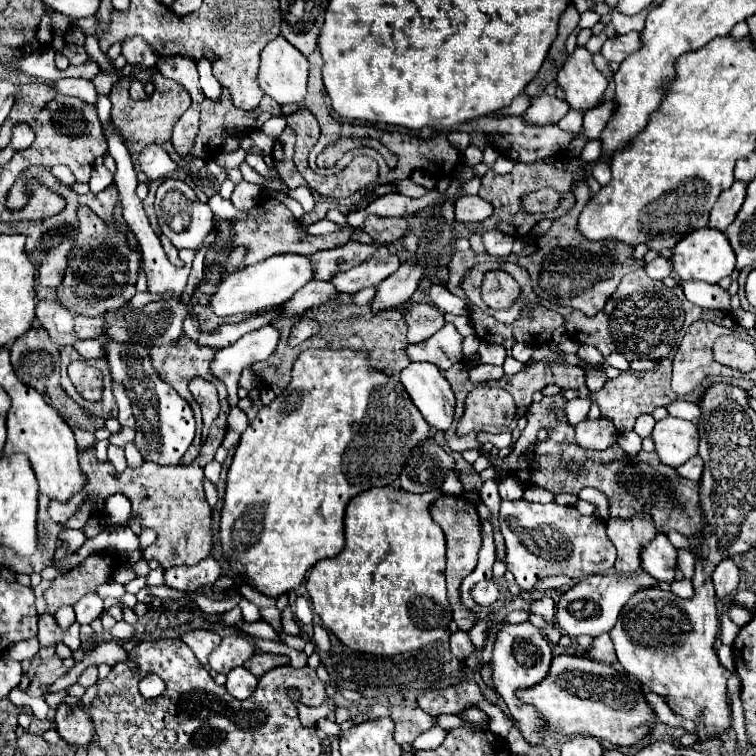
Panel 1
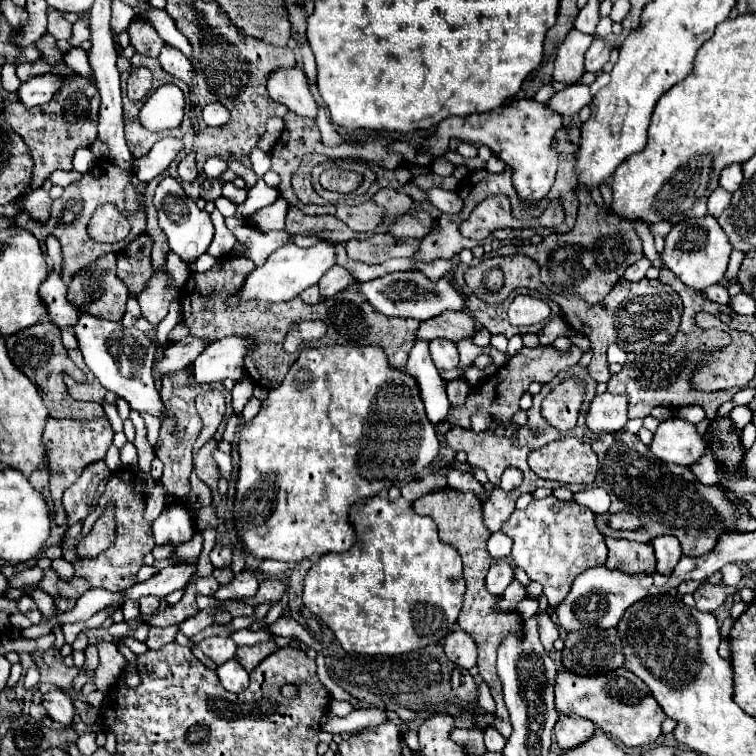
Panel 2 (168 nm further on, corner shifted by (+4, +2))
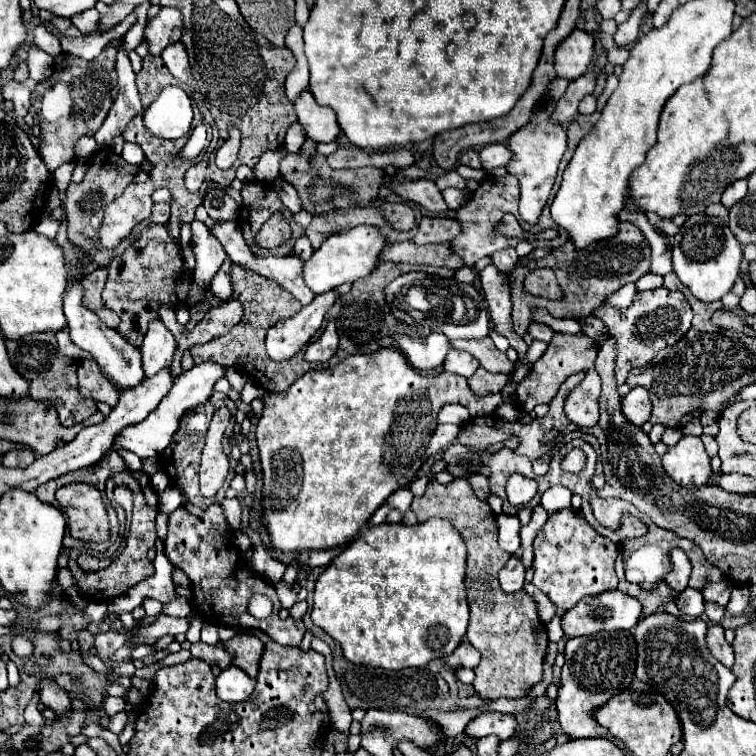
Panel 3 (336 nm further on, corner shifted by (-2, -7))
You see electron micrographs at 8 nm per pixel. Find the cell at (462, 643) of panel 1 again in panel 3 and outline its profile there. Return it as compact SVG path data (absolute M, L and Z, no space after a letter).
M463 639L463 641L459 643L459 647L457 647L445 661L447 661L447 665L449 665L451 669L459 669L459 667L469 667L469 669L473 669L473 667L479 665L479 659L481 659L479 651L477 651L467 639Z

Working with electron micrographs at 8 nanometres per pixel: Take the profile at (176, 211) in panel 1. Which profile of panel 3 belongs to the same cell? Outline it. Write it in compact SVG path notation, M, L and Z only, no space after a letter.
M193 221L191 227L193 227L191 243L193 243L195 261L197 261L193 281L201 289L207 289L211 285L213 277L217 275L217 271L221 269L223 261L227 259L227 255L223 253L223 247L211 237L211 233L207 233L207 225L205 223Z

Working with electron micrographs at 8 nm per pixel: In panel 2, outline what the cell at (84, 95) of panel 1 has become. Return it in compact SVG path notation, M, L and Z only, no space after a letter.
M49 72L45 76L35 76L33 80L21 84L21 88L17 90L17 96L27 108L33 108L33 106L47 104L51 96L61 90L61 86L63 86L63 80Z

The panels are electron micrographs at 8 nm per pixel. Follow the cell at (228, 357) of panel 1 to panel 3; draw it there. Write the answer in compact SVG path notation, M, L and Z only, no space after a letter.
M201 363L201 365L195 365L191 371L185 371L181 373L173 387L169 389L169 393L161 399L161 403L139 423L135 425L129 425L125 427L121 433L115 435L115 441L113 441L113 447L107 451L107 453L113 453L113 451L131 451L135 453L137 457L141 459L147 459L147 457L159 457L163 453L163 449L171 443L175 431L179 429L179 421L183 417L185 411L197 407L197 405L203 405L209 397L211 397L211 391L213 391L213 385L219 377L225 375L225 367L223 365L217 365L217 363Z

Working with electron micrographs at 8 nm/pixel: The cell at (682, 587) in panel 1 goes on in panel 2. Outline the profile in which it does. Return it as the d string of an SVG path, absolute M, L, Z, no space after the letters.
M703 582L695 592L693 598L697 602L697 610L703 612L713 612L715 608L719 608L721 604L725 604L725 600L729 596L735 594L735 588L719 582L719 584L711 584L711 582Z

